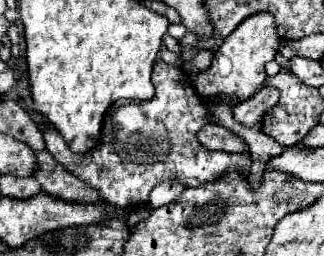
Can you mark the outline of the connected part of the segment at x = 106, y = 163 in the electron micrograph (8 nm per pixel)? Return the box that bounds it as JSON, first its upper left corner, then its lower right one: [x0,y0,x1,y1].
[44,59,252,209]

